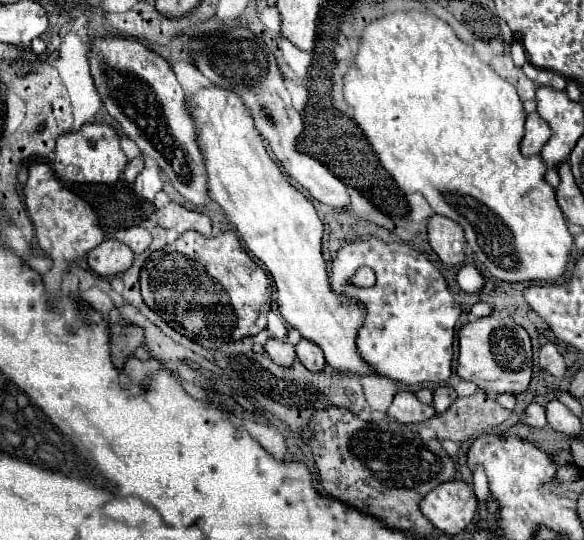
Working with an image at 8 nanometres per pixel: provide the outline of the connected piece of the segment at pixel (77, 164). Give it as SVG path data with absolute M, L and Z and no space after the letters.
M104 122L84 124L76 132L60 134L56 140L54 150L54 172L62 182L98 182L98 184L114 184L124 166L128 162L126 154L120 150L120 136L118 132Z

